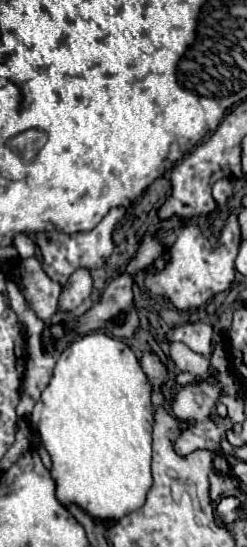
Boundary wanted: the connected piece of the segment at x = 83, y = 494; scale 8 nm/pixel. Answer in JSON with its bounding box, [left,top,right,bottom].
[34,332,154,522]

